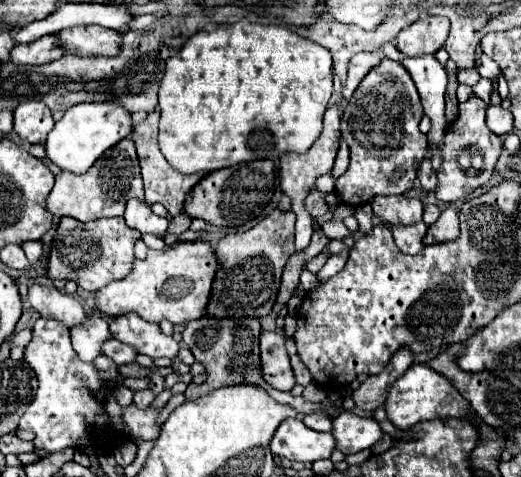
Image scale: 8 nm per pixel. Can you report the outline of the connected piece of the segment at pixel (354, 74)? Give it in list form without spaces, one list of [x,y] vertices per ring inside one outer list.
[[[382,51],[358,53],[358,55],[354,55],[354,57],[350,59],[350,63],[348,63],[348,79],[346,79],[344,87],[342,87],[342,99],[344,99],[344,101],[348,101],[348,99],[352,97],[352,93],[356,91],[356,87],[358,87],[358,83],[360,83],[360,79],[362,79],[374,65],[378,65],[382,59],[384,59]]]

